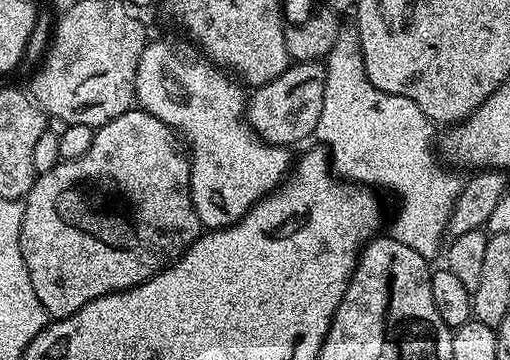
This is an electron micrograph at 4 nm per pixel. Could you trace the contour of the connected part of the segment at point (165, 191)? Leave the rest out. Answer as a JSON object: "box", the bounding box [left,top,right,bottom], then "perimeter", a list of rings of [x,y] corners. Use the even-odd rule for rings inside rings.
{"box":[21,108,203,319],"perimeter":[[[134,108],[123,112],[123,116],[115,116],[115,120],[96,127],[91,140],[91,148],[87,148],[87,152],[83,156],[70,162],[62,160],[57,163],[55,168],[51,168],[51,172],[38,174],[31,192],[23,199],[25,211],[21,225],[21,255],[27,264],[27,272],[31,276],[31,288],[35,288],[35,296],[39,296],[39,304],[43,304],[46,315],[50,319],[70,318],[75,312],[79,312],[79,308],[83,308],[83,304],[87,304],[99,296],[107,296],[138,286],[141,282],[158,274],[160,270],[165,269],[170,262],[177,261],[193,245],[193,241],[201,237],[203,227],[195,212],[195,204],[189,195],[190,159],[186,155],[184,158],[177,151],[177,142],[179,146],[175,132],[170,126],[163,124],[163,120],[151,116],[146,110]]]}

